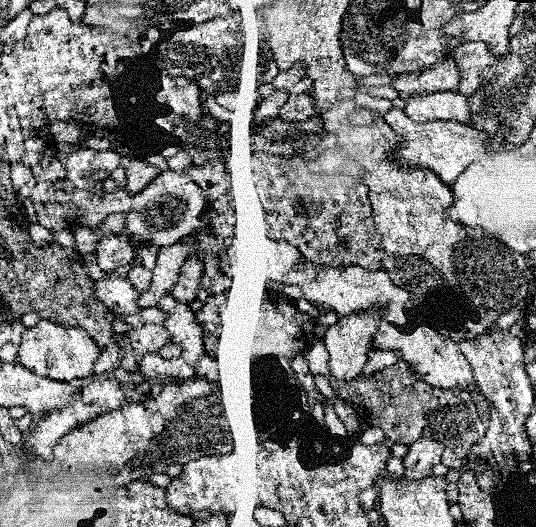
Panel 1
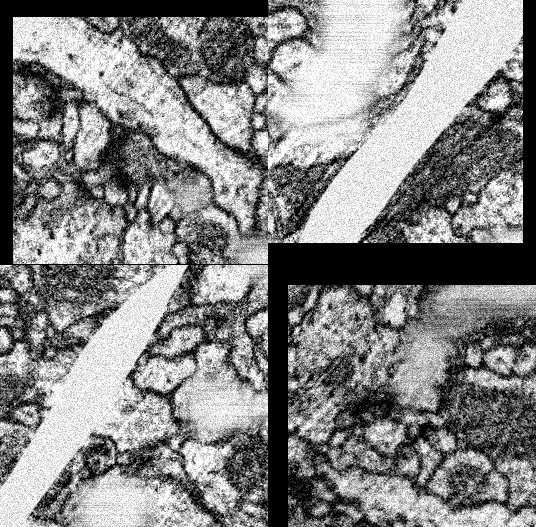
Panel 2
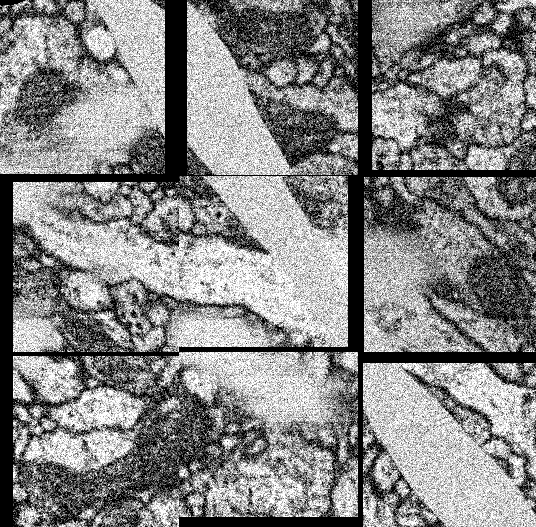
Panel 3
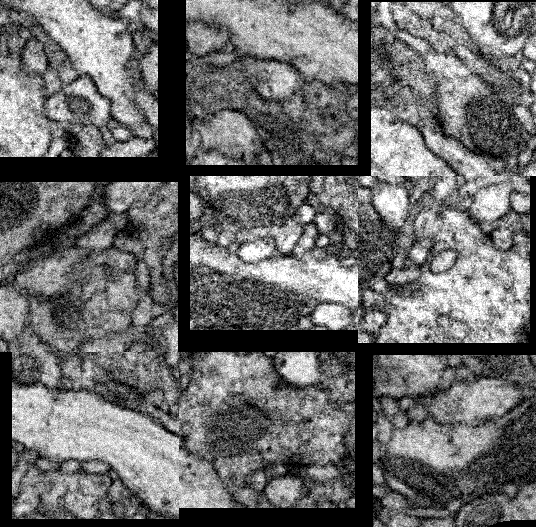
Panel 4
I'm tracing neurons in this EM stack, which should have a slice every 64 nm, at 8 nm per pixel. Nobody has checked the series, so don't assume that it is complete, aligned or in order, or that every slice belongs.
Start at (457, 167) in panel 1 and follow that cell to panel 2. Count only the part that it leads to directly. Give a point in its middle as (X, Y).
(484, 410)

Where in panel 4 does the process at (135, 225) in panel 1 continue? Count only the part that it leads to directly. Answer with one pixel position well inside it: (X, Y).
(28, 363)

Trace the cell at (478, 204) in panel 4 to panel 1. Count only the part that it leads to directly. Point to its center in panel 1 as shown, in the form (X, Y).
(349, 341)

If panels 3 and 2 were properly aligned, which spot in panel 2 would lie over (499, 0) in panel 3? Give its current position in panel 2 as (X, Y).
(204, 287)

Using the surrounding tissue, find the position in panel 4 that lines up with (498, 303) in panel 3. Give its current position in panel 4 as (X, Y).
(490, 140)

